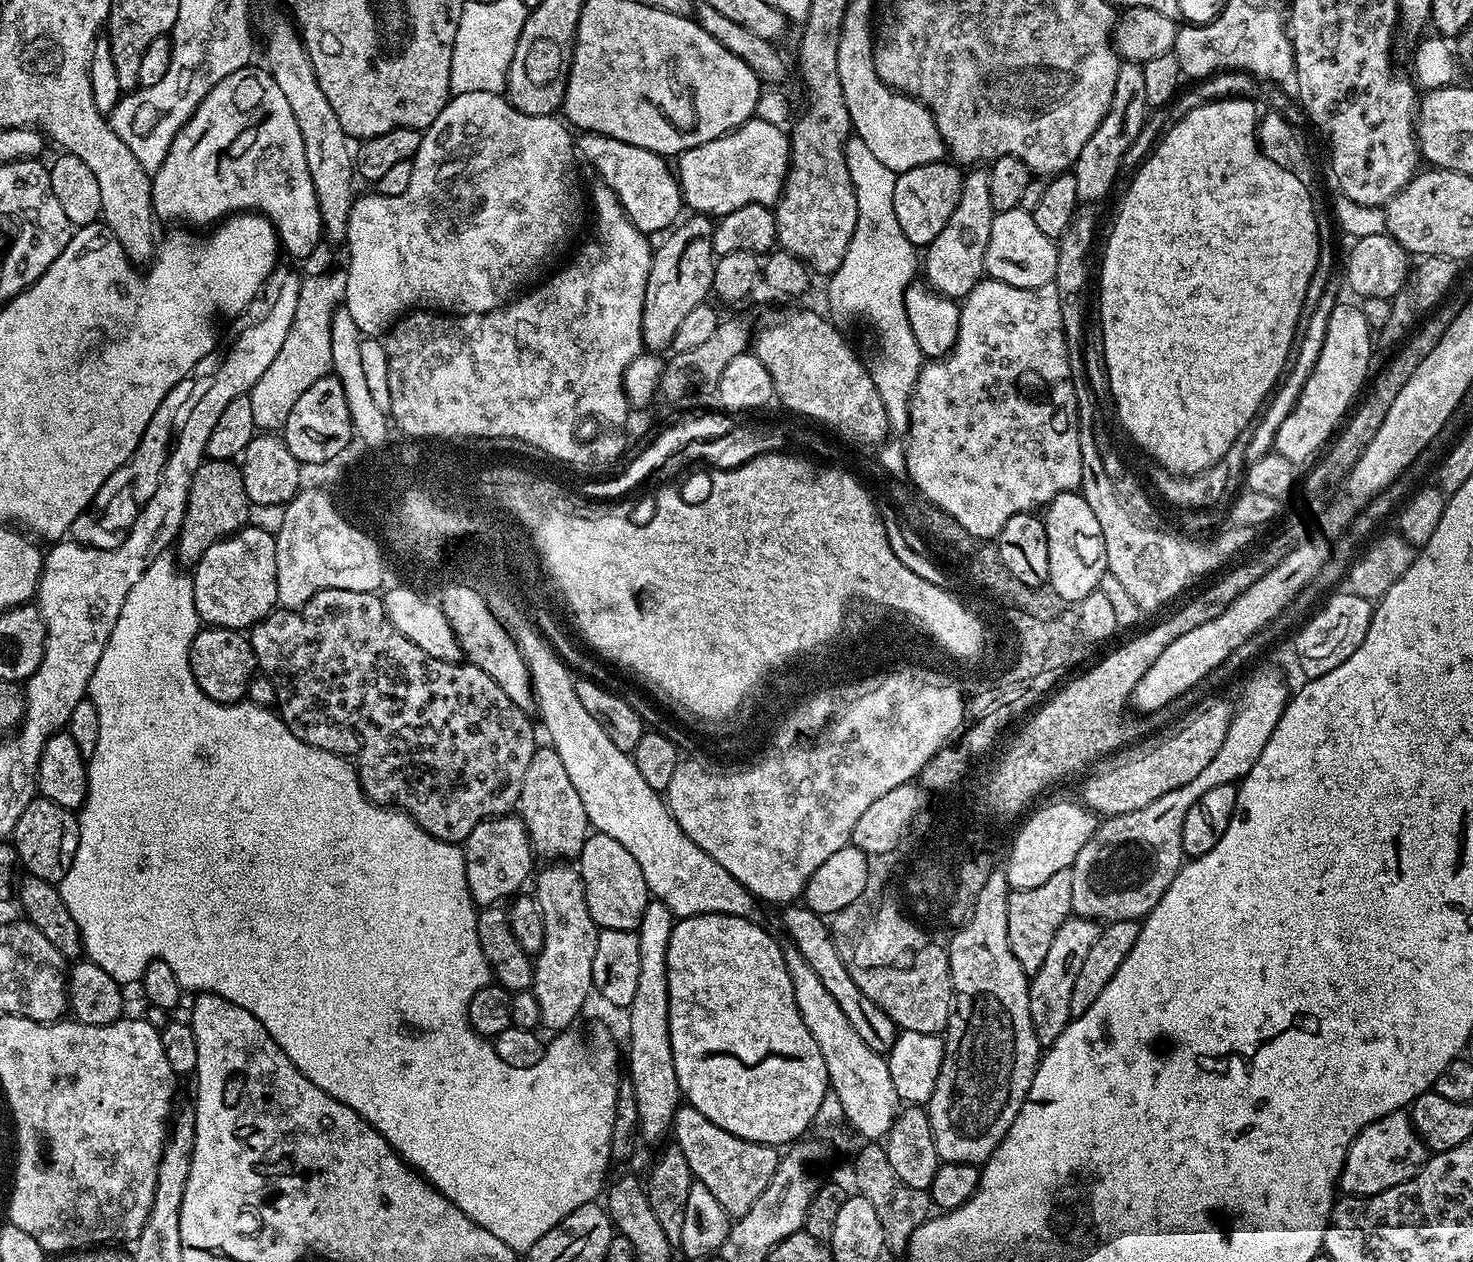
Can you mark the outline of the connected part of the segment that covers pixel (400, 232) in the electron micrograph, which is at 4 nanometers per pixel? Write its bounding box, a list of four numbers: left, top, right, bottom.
[342,92,586,338]

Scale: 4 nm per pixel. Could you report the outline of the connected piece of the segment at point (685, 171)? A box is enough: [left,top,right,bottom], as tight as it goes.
[674,118,791,218]

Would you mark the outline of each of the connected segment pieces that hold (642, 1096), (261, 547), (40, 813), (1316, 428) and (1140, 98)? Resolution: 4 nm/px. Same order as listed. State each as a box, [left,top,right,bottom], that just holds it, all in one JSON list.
[[626,899,682,1145],[191,526,277,629],[10,798,80,885],[1274,303,1374,466],[1072,61,1148,204]]

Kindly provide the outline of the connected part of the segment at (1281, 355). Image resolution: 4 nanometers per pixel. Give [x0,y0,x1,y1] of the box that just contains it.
[1100,99,1319,476]

